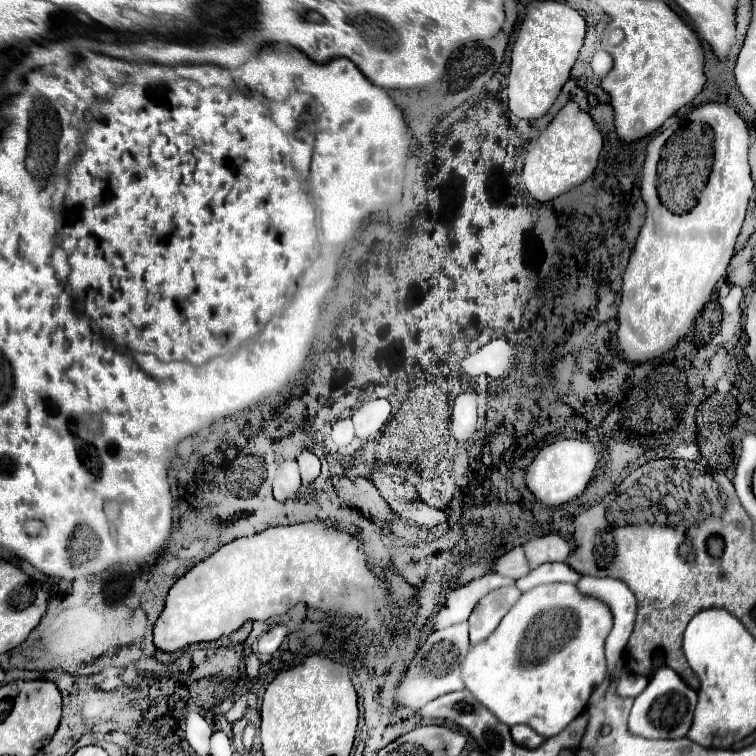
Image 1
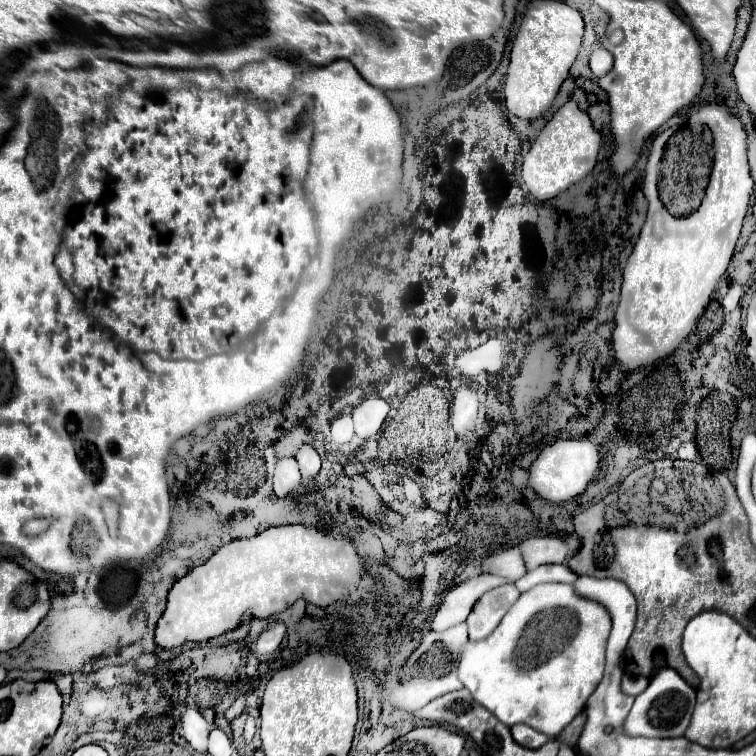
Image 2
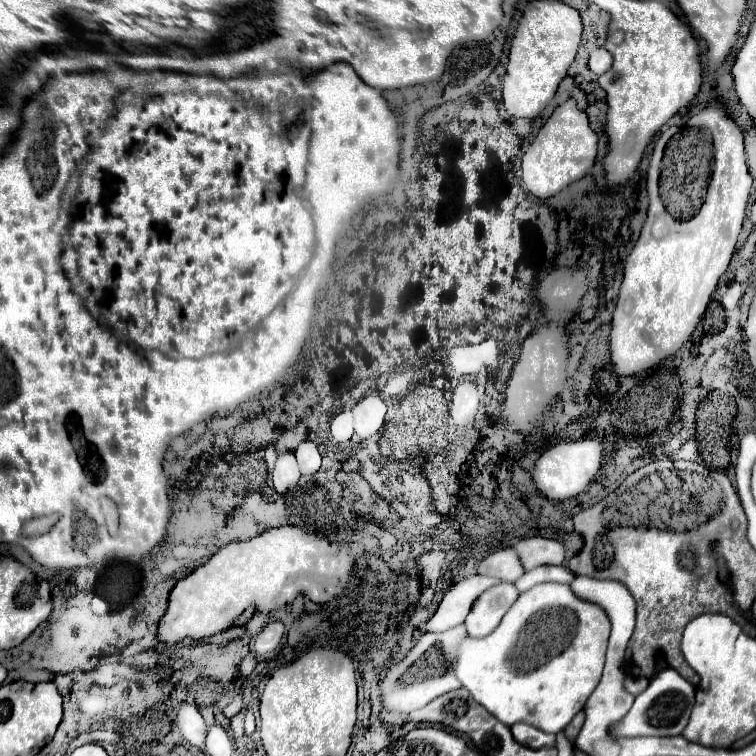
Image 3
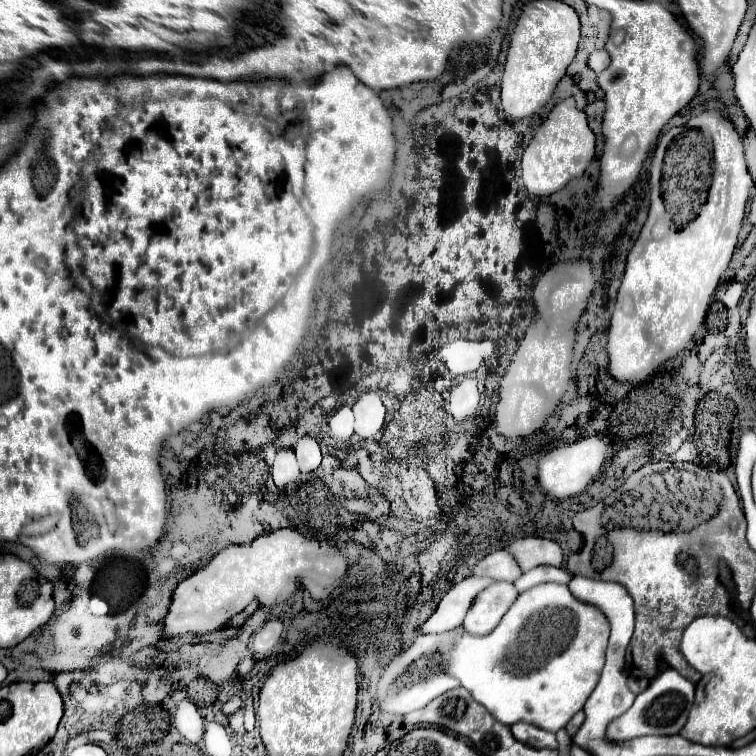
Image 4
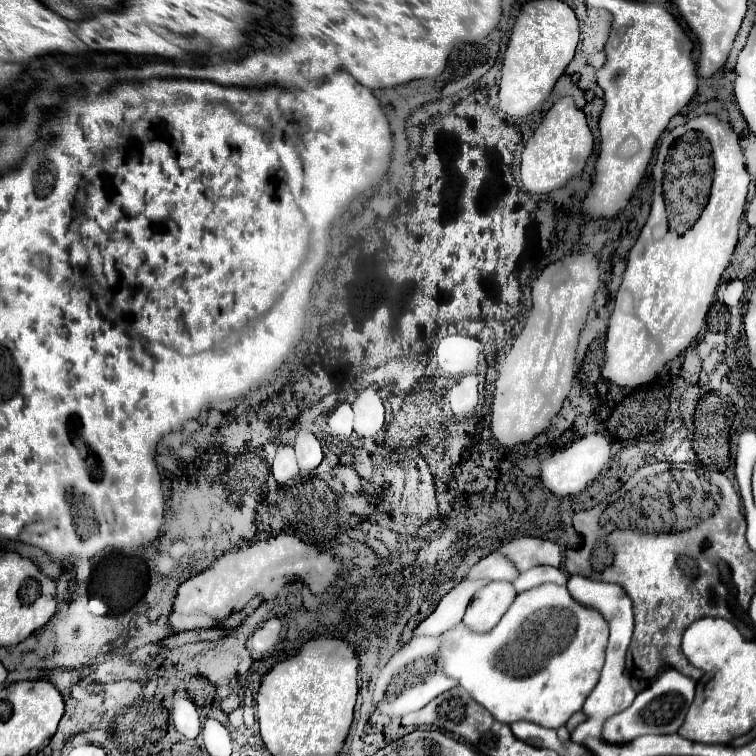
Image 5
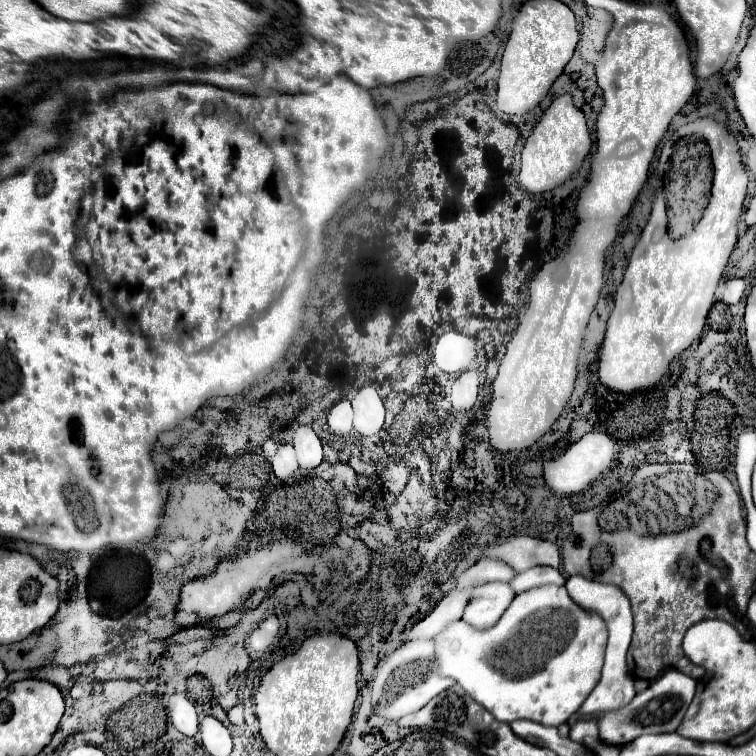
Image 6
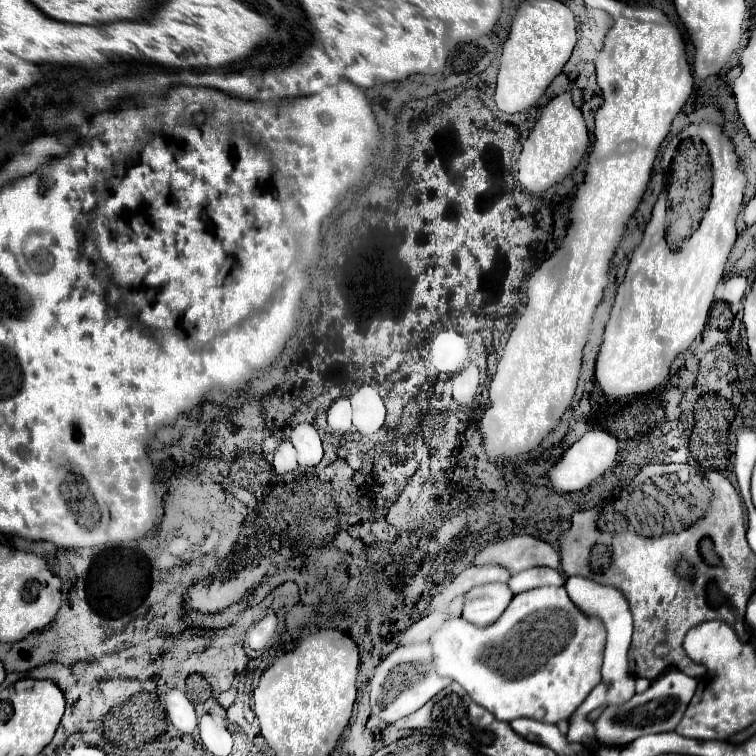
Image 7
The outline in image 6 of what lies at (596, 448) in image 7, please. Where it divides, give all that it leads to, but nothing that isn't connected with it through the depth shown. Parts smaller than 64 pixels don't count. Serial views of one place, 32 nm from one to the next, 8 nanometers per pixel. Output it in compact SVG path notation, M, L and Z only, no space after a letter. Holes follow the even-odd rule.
M588 432L578 442L574 442L564 454L544 464L544 480L558 496L582 492L590 482L594 482L612 464L614 450L616 450L616 442L608 434Z

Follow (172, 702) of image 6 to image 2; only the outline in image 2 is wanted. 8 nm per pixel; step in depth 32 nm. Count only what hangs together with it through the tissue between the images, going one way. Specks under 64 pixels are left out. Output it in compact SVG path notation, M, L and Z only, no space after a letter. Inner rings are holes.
M184 706L182 714L180 714L180 724L182 724L182 732L184 732L186 742L192 748L196 748L198 752L206 752L210 726L202 718L202 714L194 706Z

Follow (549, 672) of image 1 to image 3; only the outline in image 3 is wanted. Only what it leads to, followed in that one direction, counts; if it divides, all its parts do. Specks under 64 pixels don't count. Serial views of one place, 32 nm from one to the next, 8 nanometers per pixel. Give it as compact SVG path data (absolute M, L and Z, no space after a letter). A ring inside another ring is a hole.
M538 584L518 596L492 634L484 638L466 636L450 660L450 666L472 698L506 726L528 722L544 732L558 734L574 714L584 708L588 696L598 686L608 636L610 620L600 606L576 598L568 584Z

